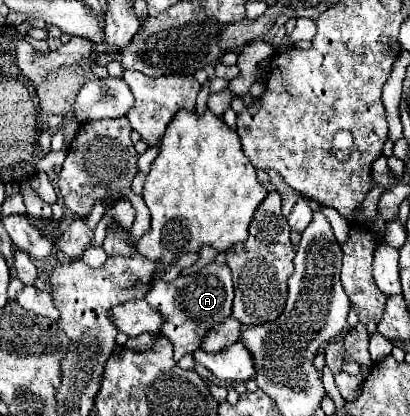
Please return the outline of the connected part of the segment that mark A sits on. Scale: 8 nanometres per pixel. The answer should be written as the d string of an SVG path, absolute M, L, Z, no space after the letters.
M209 263L201 271L191 275L179 275L171 283L155 279L145 295L145 301L163 315L165 323L161 325L159 335L171 341L175 349L175 361L179 361L183 355L199 349L199 345L203 343L205 335L211 331L213 325L223 323L225 317L231 317L231 305L233 305L231 271L229 267Z

